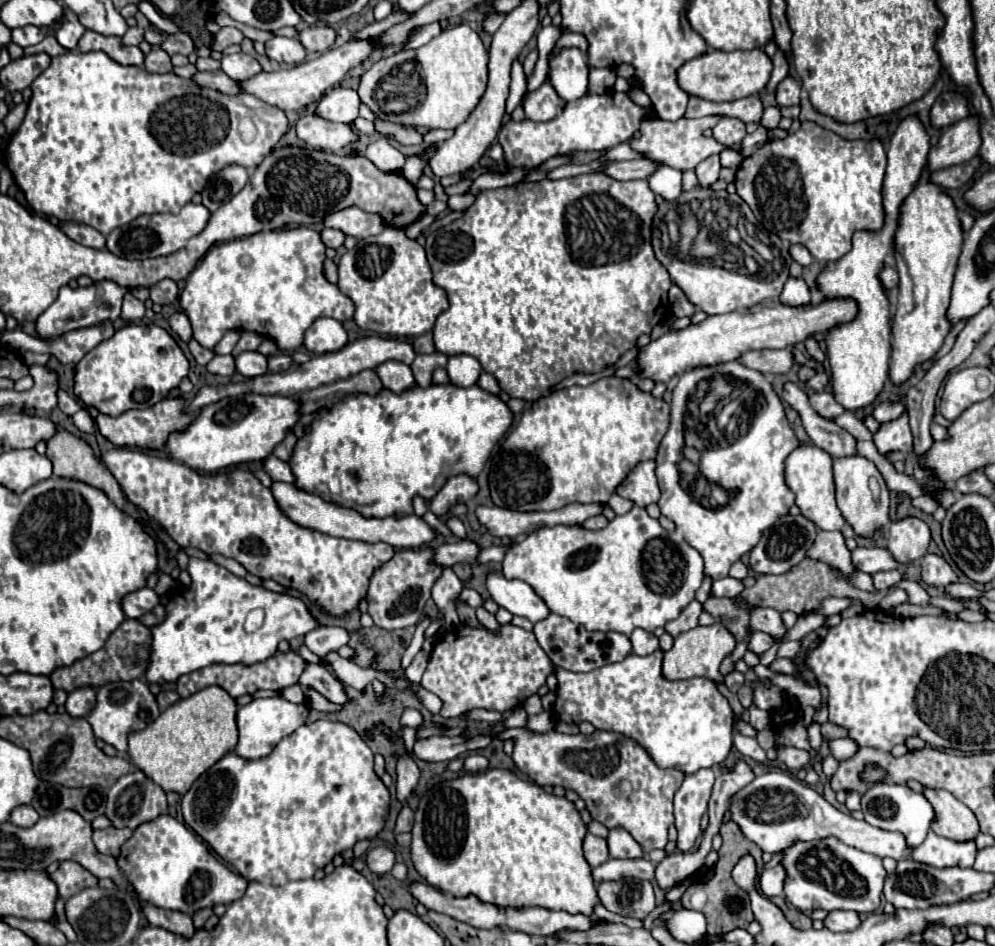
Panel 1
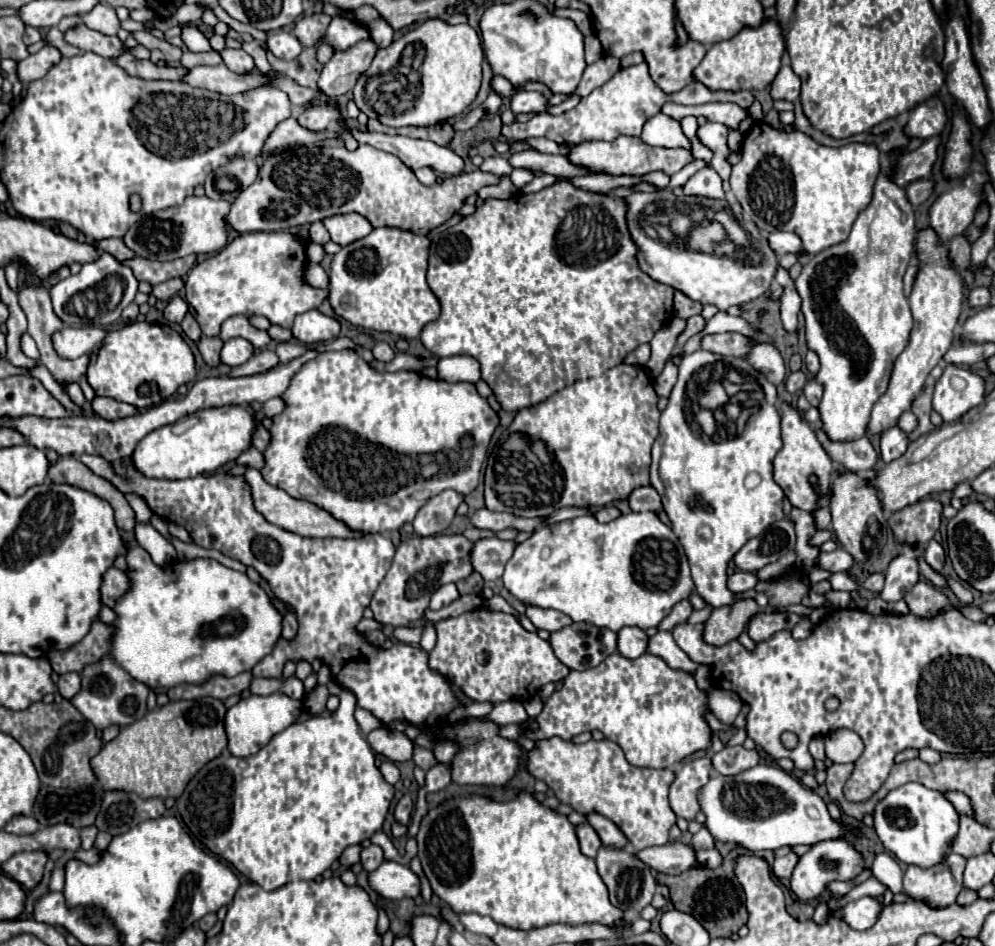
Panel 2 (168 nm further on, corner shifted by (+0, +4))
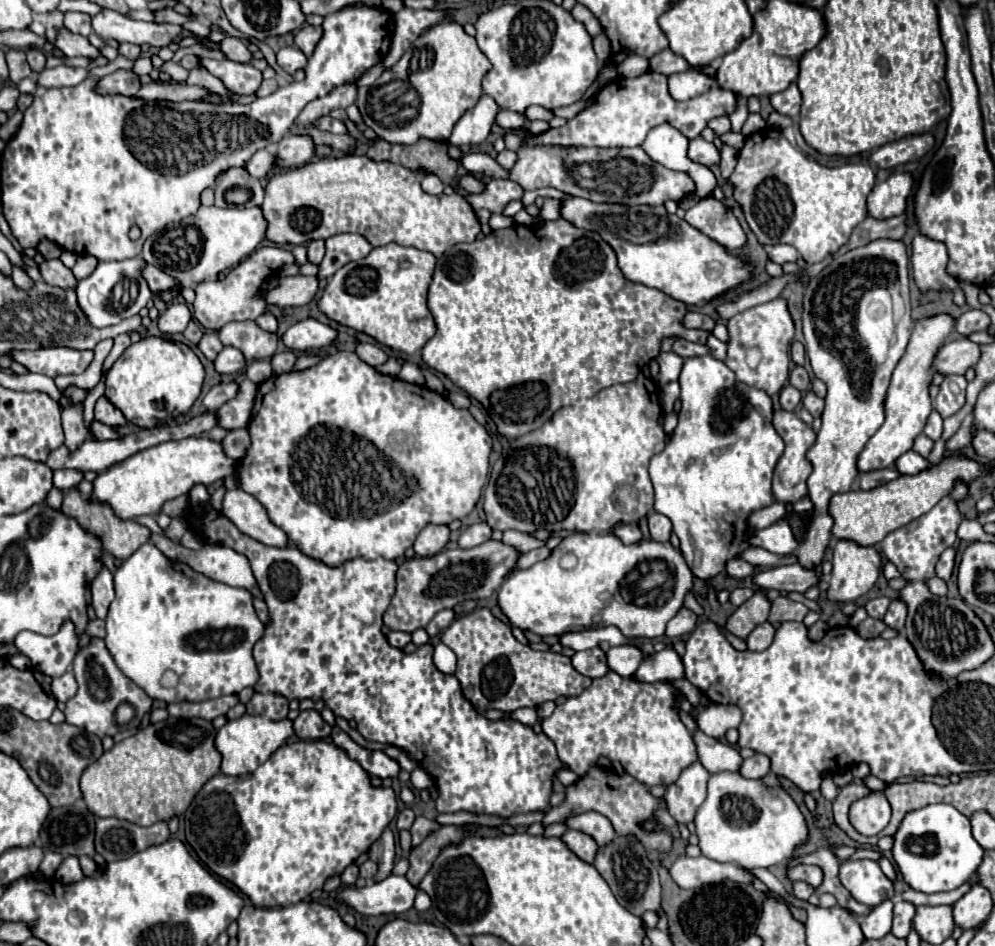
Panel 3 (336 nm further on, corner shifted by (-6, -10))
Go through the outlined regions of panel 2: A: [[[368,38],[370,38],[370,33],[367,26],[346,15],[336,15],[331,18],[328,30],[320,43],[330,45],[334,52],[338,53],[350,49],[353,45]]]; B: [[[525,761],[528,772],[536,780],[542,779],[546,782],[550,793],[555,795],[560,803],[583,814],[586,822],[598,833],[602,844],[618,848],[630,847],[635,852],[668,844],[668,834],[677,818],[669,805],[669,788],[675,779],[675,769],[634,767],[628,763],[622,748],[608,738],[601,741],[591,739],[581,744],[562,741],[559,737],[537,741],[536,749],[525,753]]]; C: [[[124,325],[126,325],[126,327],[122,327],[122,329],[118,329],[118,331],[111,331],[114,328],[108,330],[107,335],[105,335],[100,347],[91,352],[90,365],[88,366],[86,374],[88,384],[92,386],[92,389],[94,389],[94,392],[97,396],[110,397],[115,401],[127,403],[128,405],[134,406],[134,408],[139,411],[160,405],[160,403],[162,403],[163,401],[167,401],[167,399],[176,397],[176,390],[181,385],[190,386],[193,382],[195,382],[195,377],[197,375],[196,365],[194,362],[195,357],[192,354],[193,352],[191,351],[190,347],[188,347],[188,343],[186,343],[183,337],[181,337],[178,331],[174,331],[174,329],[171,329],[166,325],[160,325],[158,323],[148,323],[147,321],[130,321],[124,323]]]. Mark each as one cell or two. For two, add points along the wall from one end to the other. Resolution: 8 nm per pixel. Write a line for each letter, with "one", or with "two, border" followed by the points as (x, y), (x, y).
A: one
B: two, border (583, 814), (590, 811), (603, 814), (616, 825), (628, 841), (628, 846)
C: one

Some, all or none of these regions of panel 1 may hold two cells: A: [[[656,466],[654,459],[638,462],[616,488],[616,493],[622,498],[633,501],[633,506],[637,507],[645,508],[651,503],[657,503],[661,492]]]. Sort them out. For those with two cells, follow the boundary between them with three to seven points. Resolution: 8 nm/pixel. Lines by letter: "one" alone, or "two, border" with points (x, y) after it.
A: one

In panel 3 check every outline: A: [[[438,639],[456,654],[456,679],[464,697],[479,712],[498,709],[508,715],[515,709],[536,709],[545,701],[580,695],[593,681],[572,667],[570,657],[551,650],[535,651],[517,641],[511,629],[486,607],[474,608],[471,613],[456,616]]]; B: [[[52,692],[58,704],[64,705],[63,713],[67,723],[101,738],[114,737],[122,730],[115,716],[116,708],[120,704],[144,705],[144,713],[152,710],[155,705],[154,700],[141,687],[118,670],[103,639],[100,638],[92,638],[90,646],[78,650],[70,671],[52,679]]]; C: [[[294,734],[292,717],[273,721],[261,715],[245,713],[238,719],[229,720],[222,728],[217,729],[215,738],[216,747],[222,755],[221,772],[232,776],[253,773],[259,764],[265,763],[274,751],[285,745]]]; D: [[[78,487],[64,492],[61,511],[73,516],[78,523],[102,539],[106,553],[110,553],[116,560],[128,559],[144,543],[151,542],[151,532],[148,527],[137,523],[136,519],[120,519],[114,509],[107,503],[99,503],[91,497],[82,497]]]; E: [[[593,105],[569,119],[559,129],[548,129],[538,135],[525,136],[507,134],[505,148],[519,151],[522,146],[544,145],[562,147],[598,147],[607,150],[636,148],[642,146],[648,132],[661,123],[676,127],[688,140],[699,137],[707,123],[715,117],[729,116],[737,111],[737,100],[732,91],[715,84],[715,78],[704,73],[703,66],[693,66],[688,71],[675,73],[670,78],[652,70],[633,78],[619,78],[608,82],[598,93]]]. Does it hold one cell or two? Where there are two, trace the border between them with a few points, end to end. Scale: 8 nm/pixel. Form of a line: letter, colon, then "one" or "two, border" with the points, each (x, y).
A: one
B: two, border (71, 669), (77, 684), (77, 691), (64, 705)
C: one
D: one
E: two, border (667, 78), (669, 94), (676, 100), (694, 98), (705, 93), (714, 83)

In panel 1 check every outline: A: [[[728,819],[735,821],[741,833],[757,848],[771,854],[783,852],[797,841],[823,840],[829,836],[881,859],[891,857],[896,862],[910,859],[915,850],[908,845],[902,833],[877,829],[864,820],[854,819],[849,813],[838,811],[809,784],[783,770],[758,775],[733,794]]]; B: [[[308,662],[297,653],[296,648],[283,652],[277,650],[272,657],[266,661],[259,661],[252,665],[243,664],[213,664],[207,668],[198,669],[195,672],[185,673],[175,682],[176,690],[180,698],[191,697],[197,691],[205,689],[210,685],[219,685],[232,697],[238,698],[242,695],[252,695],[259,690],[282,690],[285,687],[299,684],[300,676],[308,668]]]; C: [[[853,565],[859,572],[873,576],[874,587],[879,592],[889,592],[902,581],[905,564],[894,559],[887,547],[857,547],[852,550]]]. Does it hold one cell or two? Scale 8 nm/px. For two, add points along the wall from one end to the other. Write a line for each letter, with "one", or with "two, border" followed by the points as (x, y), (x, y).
A: one
B: one
C: two, border (901, 571), (893, 568), (875, 572), (872, 575)

